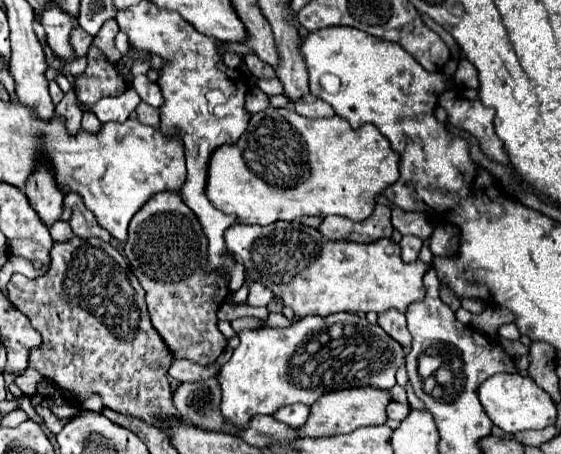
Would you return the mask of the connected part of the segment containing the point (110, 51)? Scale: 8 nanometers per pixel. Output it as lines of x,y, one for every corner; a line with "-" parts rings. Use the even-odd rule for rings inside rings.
109,19
103,27
101,27
101,31
97,33
97,37
95,37
95,41
93,41
93,45
97,45
99,47
99,51
109,59
109,61
113,61
113,63
117,63
123,55
117,51
117,47
115,47
115,35
119,33
119,25
117,25
117,21
115,19

